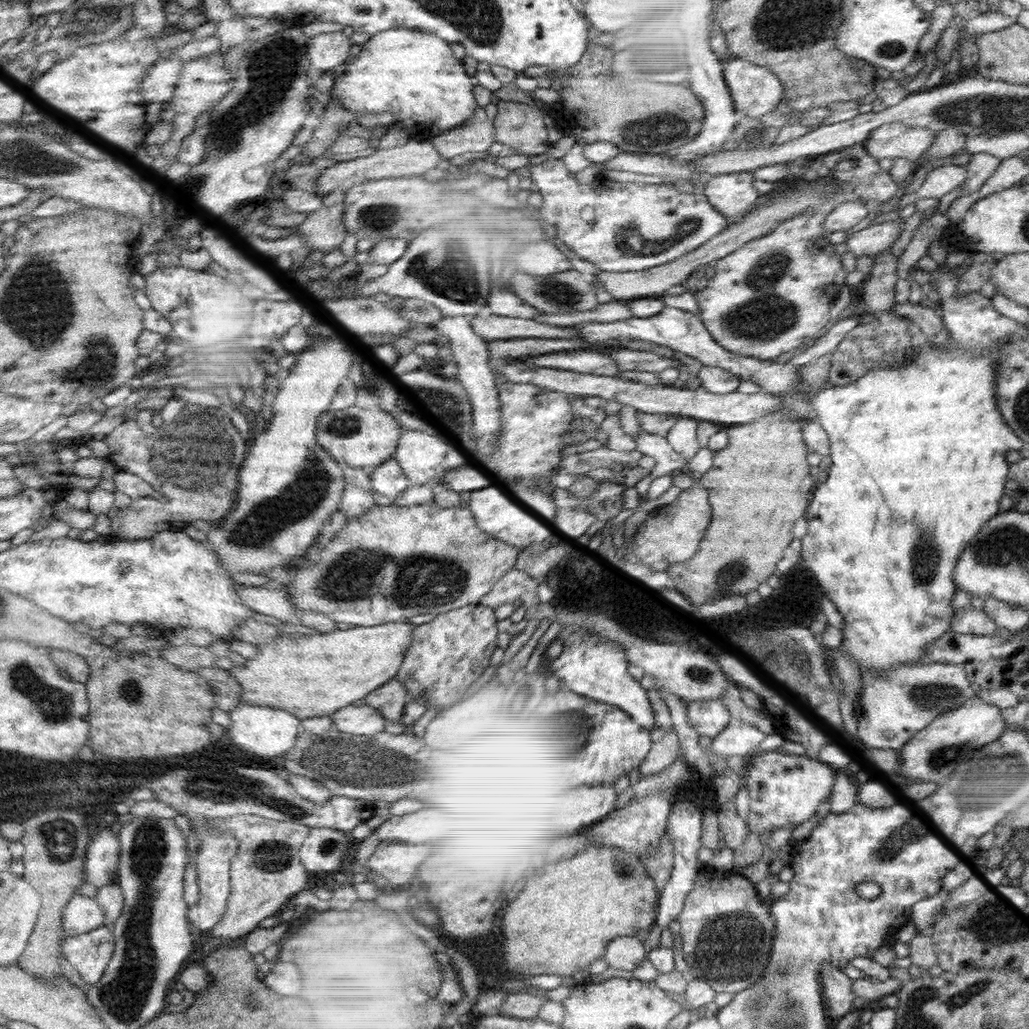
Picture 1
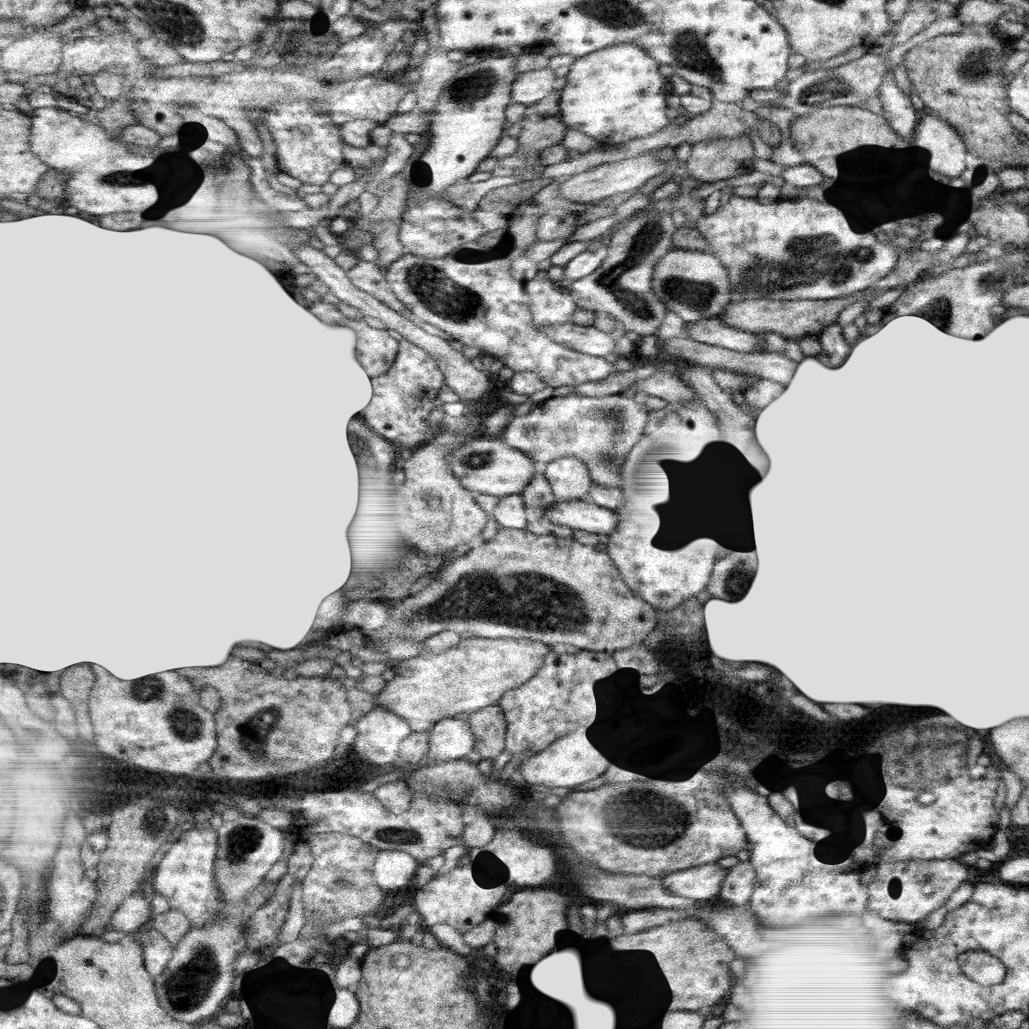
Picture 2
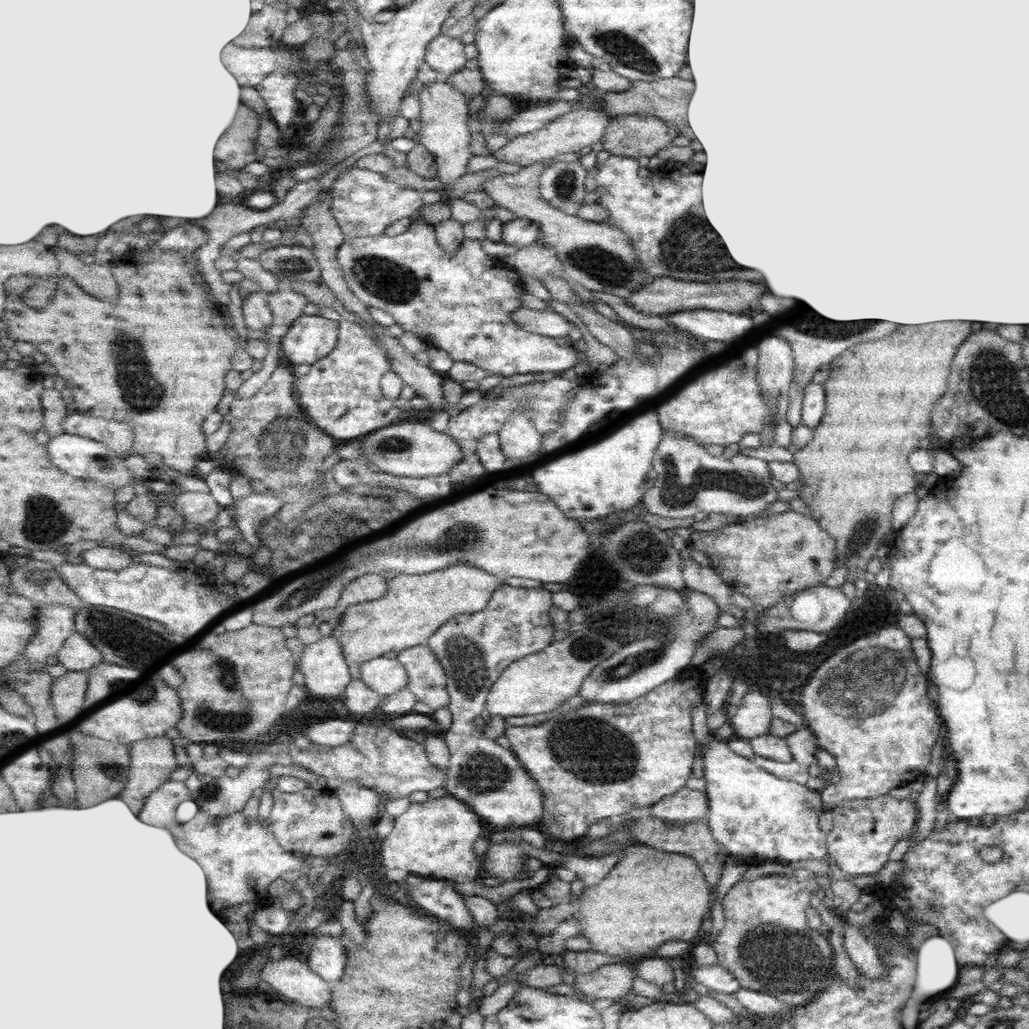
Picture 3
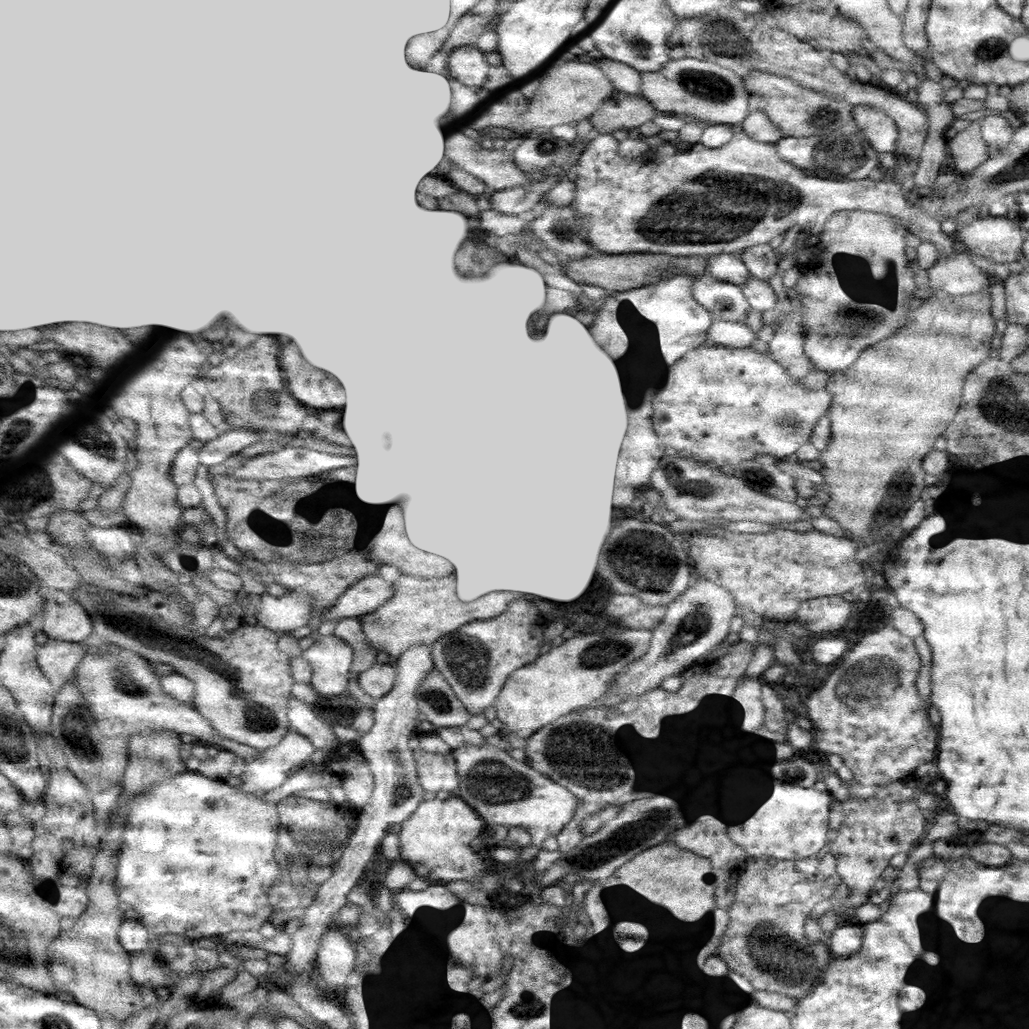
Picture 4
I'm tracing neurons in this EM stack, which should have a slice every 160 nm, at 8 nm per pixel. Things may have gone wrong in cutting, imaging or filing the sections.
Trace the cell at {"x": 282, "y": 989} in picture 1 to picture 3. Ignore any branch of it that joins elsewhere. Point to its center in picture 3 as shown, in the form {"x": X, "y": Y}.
{"x": 329, "y": 959}

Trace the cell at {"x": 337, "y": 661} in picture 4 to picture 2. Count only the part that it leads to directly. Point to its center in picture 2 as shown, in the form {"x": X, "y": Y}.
{"x": 381, "y": 732}

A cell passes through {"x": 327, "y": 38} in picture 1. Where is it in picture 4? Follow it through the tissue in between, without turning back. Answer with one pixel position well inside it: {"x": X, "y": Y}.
{"x": 471, "y": 67}

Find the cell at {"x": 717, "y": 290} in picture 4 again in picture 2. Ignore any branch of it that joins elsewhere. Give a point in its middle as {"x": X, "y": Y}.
{"x": 714, "y": 332}

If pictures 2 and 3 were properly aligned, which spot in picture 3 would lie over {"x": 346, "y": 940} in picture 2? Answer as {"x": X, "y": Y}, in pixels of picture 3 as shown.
{"x": 320, "y": 892}

